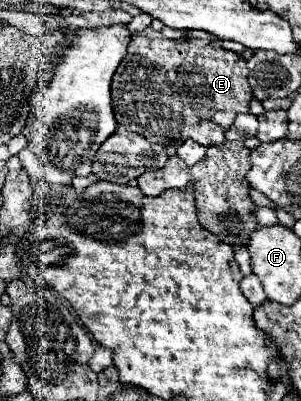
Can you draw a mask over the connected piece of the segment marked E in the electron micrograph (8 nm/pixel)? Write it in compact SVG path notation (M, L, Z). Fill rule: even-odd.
M147 29L145 35L135 35L129 41L127 47L127 55L123 57L123 61L119 63L115 75L113 75L113 83L111 83L111 97L113 97L113 111L115 111L115 119L117 123L129 127L131 131L143 135L145 139L149 139L151 143L159 143L159 145L173 145L179 147L185 139L193 139L199 145L219 145L223 143L223 133L229 129L229 125L233 123L237 113L247 113L249 109L249 101L253 99L251 87L247 83L247 65L245 59L241 55L237 55L235 51L229 49L221 49L215 45L199 45L197 41L185 41L185 43L175 43L169 41L169 45L165 45L165 41L159 43L161 33L151 33L153 29ZM159 67L167 69L167 73L163 73L159 77Z

